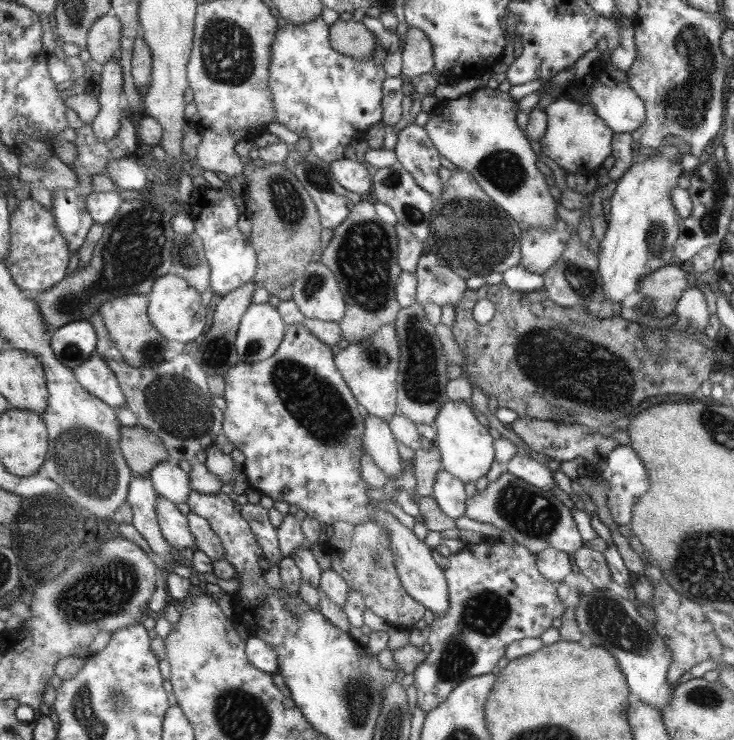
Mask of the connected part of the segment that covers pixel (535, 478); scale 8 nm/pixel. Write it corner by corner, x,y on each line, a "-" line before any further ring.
519,452
517,456
510,460
504,470
515,474
520,477
520,480
524,480
527,484
534,485
537,488
552,491
557,486
551,470
526,453

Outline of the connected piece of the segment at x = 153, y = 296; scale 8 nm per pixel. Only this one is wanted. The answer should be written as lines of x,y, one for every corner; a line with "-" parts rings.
168,273
156,279
148,295
149,302
146,313
148,319
156,329
168,340
176,342
192,342
196,340
206,328
206,306
200,302
198,289
192,288
183,277

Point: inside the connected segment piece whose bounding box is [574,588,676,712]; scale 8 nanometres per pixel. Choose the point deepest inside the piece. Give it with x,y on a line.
615,623

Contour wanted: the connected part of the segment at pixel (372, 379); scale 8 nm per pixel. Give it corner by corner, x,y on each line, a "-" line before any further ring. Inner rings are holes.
386,323
362,341
350,343
336,354
336,364
343,373
344,380
355,392
356,400
367,414
390,420
398,412
398,376
402,342
396,332
395,323

